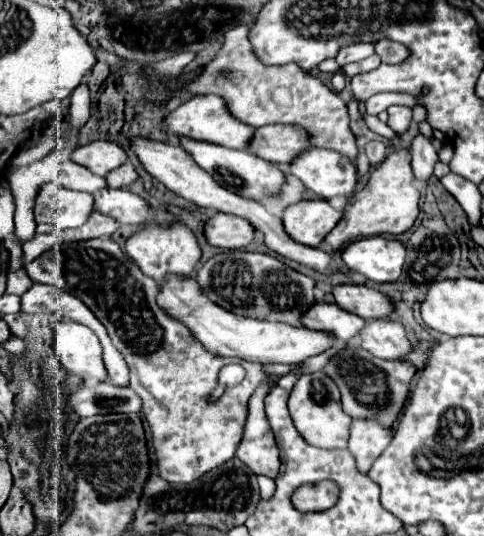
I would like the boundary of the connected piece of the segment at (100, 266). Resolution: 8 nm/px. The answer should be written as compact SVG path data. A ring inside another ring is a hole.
M112 239L58 243L24 265L24 269L34 283L54 285L82 299L108 329L112 343L130 367L130 387L142 399L140 413L148 421L156 449L156 471L164 481L192 483L236 455L248 417L248 399L262 383L276 387L280 375L268 379L258 363L220 357L204 349L184 323L158 307L156 295L160 287L156 281L140 273L136 263ZM230 363L242 365L246 377L242 383L226 387L220 401L210 403L208 395L218 385L218 373Z

